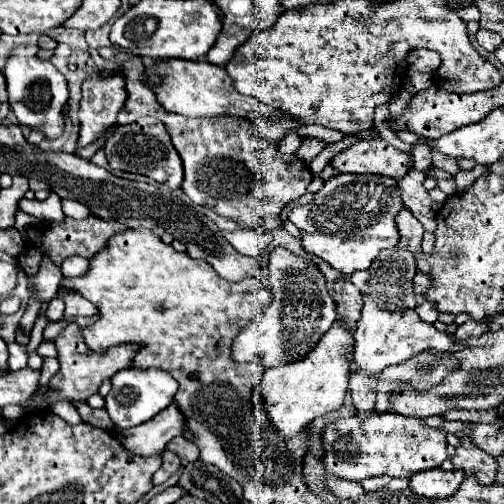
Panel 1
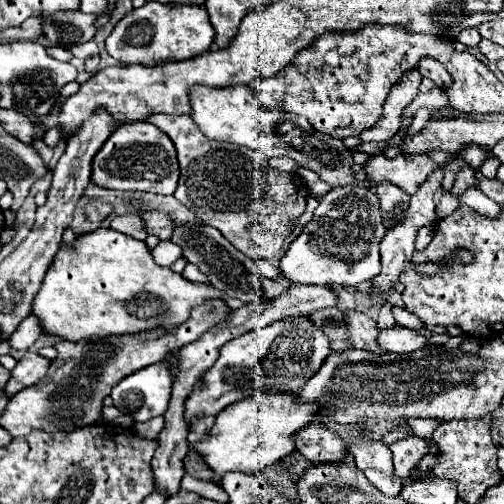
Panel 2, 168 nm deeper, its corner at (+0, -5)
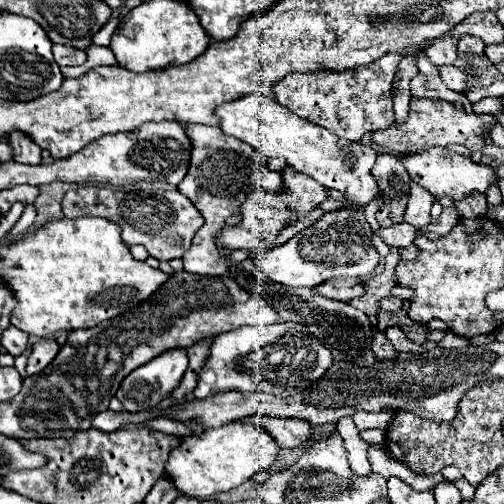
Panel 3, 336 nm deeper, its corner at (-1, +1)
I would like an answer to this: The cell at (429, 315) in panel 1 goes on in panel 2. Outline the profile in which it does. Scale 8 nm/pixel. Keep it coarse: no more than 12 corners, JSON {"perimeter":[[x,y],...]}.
{"perimeter":[[393,307],[393,317],[399,325],[425,329],[405,307]]}

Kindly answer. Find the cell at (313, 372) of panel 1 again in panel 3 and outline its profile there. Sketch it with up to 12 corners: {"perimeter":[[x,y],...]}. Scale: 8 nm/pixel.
{"perimeter":[[250,423],[182,439],[164,477],[190,497],[268,469],[276,441]]}

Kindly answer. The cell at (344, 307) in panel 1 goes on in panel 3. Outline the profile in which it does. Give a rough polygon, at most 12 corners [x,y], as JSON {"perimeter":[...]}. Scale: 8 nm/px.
{"perimeter":[[374,329],[372,351],[380,361],[394,359],[398,351],[384,333]]}

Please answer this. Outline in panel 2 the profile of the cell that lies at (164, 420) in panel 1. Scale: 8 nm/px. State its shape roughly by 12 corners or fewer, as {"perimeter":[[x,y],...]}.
{"perimeter":[[309,315],[221,347],[185,423],[261,391],[299,393],[329,355]]}

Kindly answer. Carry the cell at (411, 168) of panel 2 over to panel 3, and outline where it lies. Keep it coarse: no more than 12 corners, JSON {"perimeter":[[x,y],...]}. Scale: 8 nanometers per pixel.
{"perimeter":[[448,147],[406,155],[410,177],[460,201],[498,185],[492,167]]}

